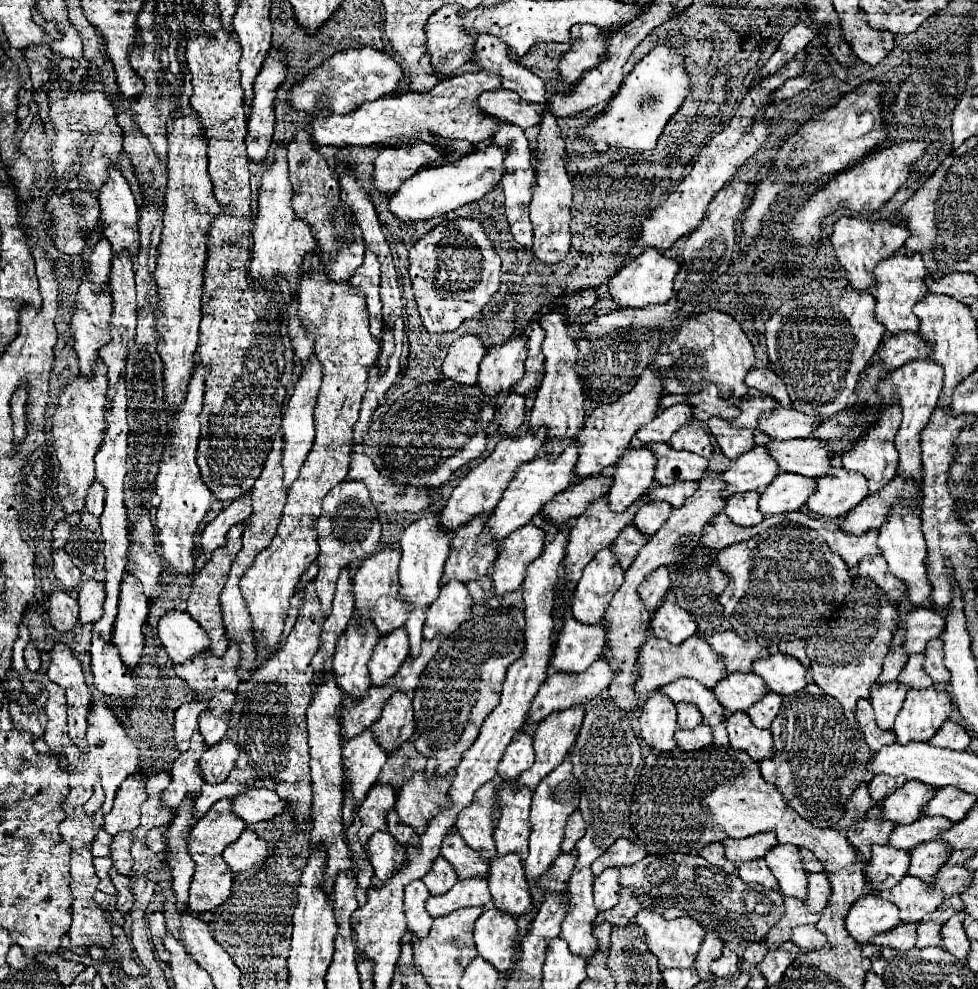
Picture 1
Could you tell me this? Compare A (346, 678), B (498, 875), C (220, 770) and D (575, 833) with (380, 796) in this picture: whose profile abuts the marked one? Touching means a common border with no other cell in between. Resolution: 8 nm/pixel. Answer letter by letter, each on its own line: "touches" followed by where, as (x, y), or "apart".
A: apart
B: apart
C: apart
D: apart

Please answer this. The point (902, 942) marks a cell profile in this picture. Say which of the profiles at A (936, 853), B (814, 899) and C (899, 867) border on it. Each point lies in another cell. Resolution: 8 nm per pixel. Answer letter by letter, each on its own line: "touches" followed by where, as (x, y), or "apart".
A: apart
B: apart
C: apart

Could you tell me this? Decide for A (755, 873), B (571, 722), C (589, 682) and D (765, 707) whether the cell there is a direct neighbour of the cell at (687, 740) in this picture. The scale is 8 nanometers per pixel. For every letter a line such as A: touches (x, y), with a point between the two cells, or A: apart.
A: apart
B: apart
C: apart
D: apart

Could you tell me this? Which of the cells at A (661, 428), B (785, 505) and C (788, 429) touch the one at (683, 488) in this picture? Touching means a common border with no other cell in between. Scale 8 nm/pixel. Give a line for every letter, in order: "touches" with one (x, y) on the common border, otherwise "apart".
A: apart
B: apart
C: apart

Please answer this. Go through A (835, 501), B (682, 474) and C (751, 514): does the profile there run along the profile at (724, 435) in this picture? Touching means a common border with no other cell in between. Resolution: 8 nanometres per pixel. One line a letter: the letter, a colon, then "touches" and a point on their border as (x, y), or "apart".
A: apart
B: apart
C: apart

